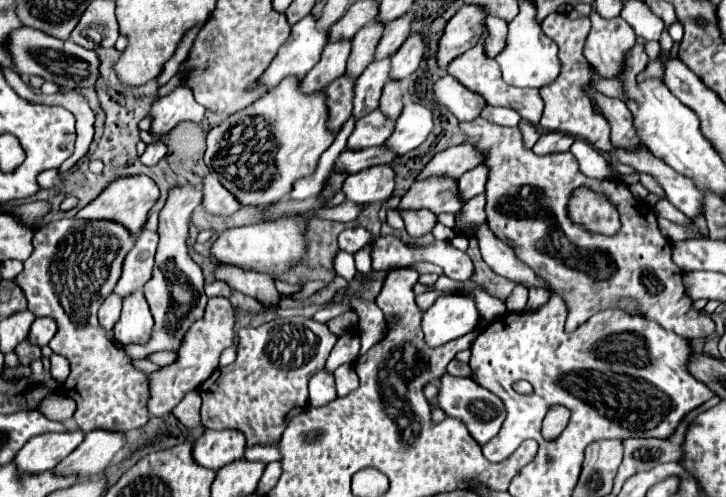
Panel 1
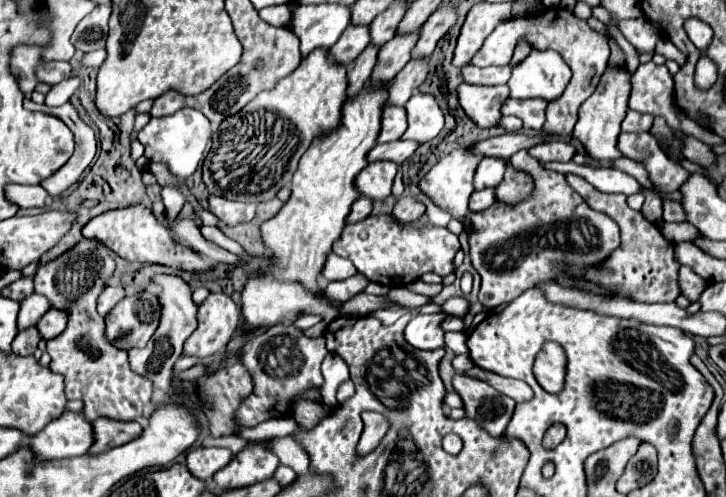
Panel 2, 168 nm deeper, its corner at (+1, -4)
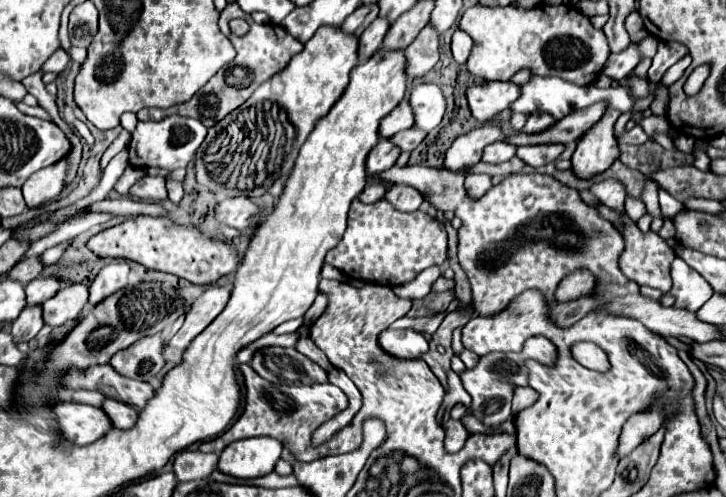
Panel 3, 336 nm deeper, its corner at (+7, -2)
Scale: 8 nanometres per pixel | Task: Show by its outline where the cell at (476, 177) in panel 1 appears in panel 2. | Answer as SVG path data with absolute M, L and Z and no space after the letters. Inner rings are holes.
M483 158L475 170L473 186L475 190L485 190L485 188L495 188L503 180L505 172L505 160L501 158Z

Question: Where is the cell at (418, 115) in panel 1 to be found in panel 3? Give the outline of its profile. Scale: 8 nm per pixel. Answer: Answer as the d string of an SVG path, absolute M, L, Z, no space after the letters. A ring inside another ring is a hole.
M419 84L417 88L413 88L411 108L413 108L415 116L417 116L415 126L425 130L425 132L431 132L443 120L447 102L445 102L445 96L443 96L439 86Z

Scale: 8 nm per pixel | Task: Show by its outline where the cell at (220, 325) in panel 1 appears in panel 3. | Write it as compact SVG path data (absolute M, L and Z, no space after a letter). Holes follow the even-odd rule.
M209 286L193 304L181 330L171 338L169 346L177 350L185 350L195 336L199 336L225 308L229 300L229 290L223 286Z

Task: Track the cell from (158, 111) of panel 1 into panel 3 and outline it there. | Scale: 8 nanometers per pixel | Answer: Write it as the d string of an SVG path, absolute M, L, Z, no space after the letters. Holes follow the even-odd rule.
M167 116L159 122L139 122L129 142L129 164L139 168L149 168L149 166L159 166L169 170L185 168L195 158L195 152L205 140L205 136L207 128L199 120L185 116Z

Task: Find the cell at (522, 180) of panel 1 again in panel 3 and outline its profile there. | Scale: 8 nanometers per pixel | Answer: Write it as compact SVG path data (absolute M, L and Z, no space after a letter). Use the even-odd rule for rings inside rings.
M599 206L597 208L601 212L601 216L605 216L609 222L619 222L623 226L623 238L625 238L625 250L619 258L619 268L621 272L629 278L629 280L635 280L639 286L651 286L651 288L657 288L661 292L669 292L671 290L671 276L669 276L669 266L675 258L675 252L673 248L669 248L665 244L665 240L655 234L655 232L647 232L643 234L637 224L633 220L623 220L617 212L613 212L611 208L607 206Z

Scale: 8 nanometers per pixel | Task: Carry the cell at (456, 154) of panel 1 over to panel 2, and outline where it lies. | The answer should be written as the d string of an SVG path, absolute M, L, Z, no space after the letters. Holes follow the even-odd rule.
M503 134L495 138L487 138L475 146L471 146L471 152L475 156L491 156L491 158L511 158L515 152L523 148L531 148L533 144L541 142L539 136L531 138L525 134Z

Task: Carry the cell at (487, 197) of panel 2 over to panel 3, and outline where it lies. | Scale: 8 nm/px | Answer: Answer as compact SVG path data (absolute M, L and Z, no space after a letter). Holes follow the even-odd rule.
M469 174L469 176L465 176L465 190L473 198L481 198L491 186L493 186L491 176L487 176L487 174Z

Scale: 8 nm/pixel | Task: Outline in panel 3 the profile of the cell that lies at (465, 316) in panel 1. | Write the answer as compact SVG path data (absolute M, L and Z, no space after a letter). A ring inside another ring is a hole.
M383 330L379 334L379 346L393 358L411 360L421 358L427 352L429 342L423 334L413 330Z

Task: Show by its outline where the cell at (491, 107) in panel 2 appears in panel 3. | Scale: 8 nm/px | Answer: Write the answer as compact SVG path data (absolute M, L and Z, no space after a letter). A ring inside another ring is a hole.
M485 82L483 86L471 86L467 100L473 116L479 122L491 120L503 108L509 108L521 94L521 86L511 82Z

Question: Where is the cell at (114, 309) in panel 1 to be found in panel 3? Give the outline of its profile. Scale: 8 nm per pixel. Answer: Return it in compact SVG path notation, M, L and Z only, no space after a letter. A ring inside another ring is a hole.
M111 262L99 270L95 280L89 286L89 304L101 302L105 296L121 290L127 286L127 274L129 274L129 264L127 262Z

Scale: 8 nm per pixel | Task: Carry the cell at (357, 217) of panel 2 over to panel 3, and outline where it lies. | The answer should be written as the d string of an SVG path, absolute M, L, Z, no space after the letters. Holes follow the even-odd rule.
M379 182L379 184L367 184L359 198L361 198L365 204L369 204L369 202L373 204L373 202L381 200L383 196L385 196L385 184L381 184L381 182Z

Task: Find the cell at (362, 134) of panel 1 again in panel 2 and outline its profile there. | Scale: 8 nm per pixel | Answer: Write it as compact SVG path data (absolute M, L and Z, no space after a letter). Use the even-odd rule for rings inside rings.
M385 104L383 106L383 116L381 116L381 132L377 138L377 144L383 142L393 142L399 140L403 136L407 128L407 118L405 118L405 108L401 106L393 106L393 104Z

